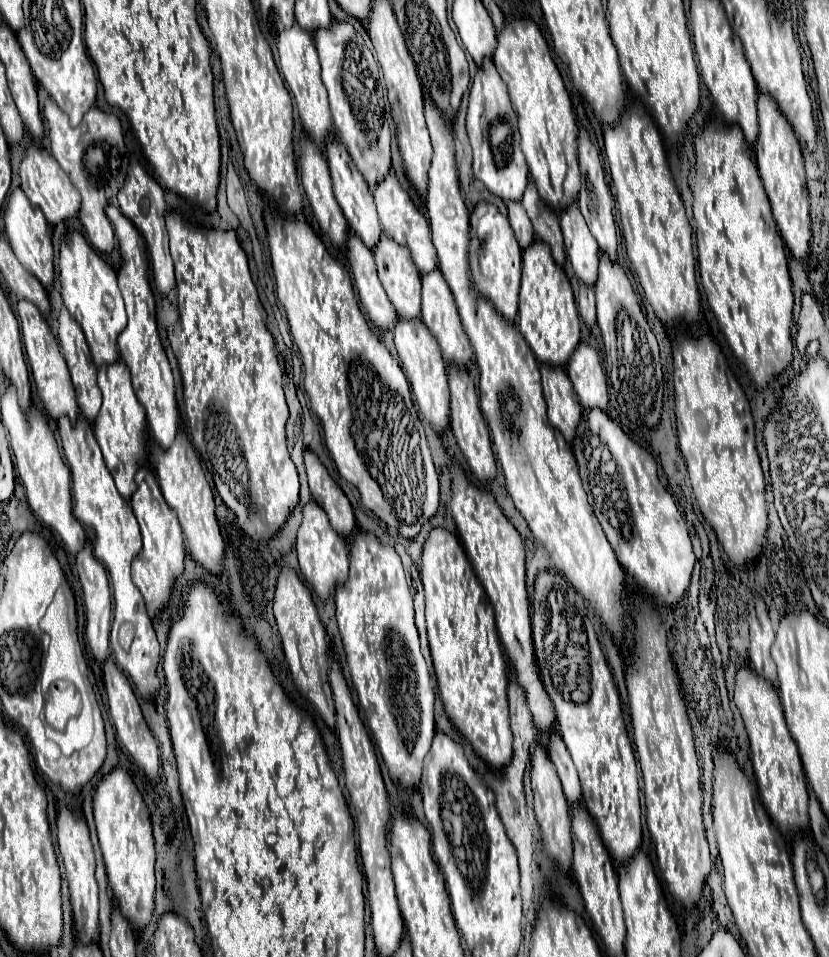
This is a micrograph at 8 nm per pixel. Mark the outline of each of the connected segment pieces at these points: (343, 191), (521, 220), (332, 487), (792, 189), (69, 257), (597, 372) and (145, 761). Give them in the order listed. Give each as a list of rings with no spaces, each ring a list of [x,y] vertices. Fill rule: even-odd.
[[[334,135],[330,137],[330,143],[326,143],[326,159],[328,159],[332,181],[334,181],[334,195],[338,199],[338,205],[344,211],[344,217],[348,219],[350,229],[354,229],[356,235],[372,249],[378,243],[382,229],[380,229],[380,219],[378,219],[376,207],[374,207],[374,197],[368,189],[366,179],[362,179],[362,175],[358,175],[358,169],[354,167],[354,163],[350,163],[350,155],[346,155],[346,147],[342,147],[342,143],[338,143],[338,137],[334,137]]]
[[[514,201],[514,203],[506,203],[508,207],[508,219],[512,223],[512,229],[516,233],[516,239],[520,243],[520,247],[528,247],[534,241],[534,231],[532,231],[532,223],[522,207],[522,203]]]
[[[310,449],[304,451],[304,465],[306,465],[308,483],[310,483],[314,501],[328,513],[328,519],[330,519],[330,525],[334,527],[334,531],[348,537],[356,525],[354,511],[352,511],[348,497],[334,483],[334,479],[328,475],[326,467],[320,463],[316,453],[312,453]]]
[[[770,95],[758,97],[758,123],[760,135],[756,141],[756,163],[768,193],[774,219],[782,233],[784,243],[796,259],[802,259],[810,251],[810,213],[808,213],[808,191],[806,191],[806,173],[804,173],[804,157],[800,143],[790,127],[788,119],[778,111],[778,103],[770,99]]]
[[[72,231],[62,237],[60,243],[60,283],[62,283],[62,299],[68,307],[70,315],[82,325],[86,341],[90,345],[94,363],[100,367],[102,363],[114,363],[118,359],[116,339],[120,331],[126,327],[126,309],[116,283],[116,271],[88,245],[80,231]],[[104,295],[114,299],[114,307],[106,307]]]
[[[580,343],[578,349],[570,357],[566,371],[584,409],[590,409],[590,407],[606,409],[608,407],[606,373],[602,367],[600,353],[592,345]]]
[[[108,657],[104,667],[104,685],[106,685],[106,693],[108,693],[108,703],[110,703],[110,721],[116,727],[116,735],[120,739],[120,743],[128,749],[128,753],[132,755],[132,759],[138,763],[138,767],[156,783],[158,781],[158,771],[160,771],[160,753],[158,753],[158,743],[150,731],[150,727],[146,725],[144,717],[142,717],[142,709],[138,705],[138,699],[134,695],[134,689],[128,681],[128,677],[116,667],[114,659]]]

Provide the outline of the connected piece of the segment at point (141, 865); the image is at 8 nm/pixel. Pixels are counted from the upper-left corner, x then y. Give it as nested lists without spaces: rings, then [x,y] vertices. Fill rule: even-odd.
[[[116,767],[110,775],[106,775],[98,783],[94,793],[94,819],[114,899],[118,901],[122,915],[126,915],[126,919],[134,927],[144,929],[150,923],[154,911],[156,851],[154,851],[150,811],[126,769]]]

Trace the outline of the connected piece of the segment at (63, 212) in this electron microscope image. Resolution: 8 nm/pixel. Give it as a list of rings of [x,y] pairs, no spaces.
[[[30,147],[26,151],[26,157],[22,159],[22,165],[20,165],[20,179],[22,179],[22,189],[26,197],[34,207],[42,209],[50,225],[56,225],[68,217],[78,215],[78,207],[80,207],[78,191],[74,191],[74,185],[70,183],[70,179],[66,179],[66,173],[62,171],[62,167],[58,167],[58,163],[54,163],[54,157],[46,149]]]

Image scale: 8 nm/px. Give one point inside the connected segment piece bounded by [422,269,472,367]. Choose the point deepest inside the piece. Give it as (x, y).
(440, 316)

